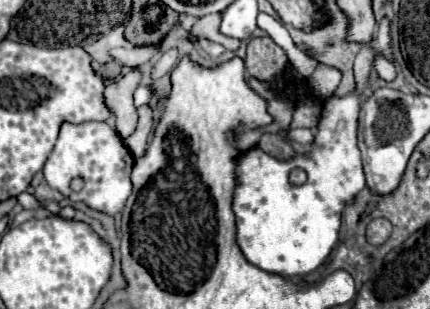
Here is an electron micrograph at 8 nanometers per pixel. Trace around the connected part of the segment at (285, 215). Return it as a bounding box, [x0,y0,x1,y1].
[234,18,394,278]

